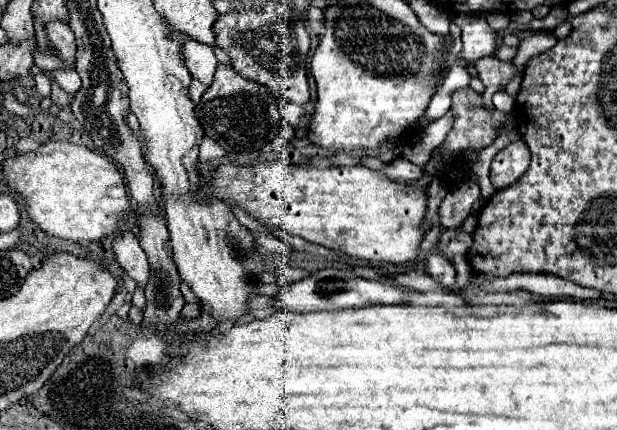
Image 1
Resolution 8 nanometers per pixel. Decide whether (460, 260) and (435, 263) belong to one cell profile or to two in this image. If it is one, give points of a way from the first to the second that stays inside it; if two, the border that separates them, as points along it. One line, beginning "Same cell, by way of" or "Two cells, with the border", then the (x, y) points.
Two cells, with the border (445, 288), (450, 288), (454, 286), (454, 284), (456, 284), (457, 281), (457, 272), (452, 264), (451, 259)

